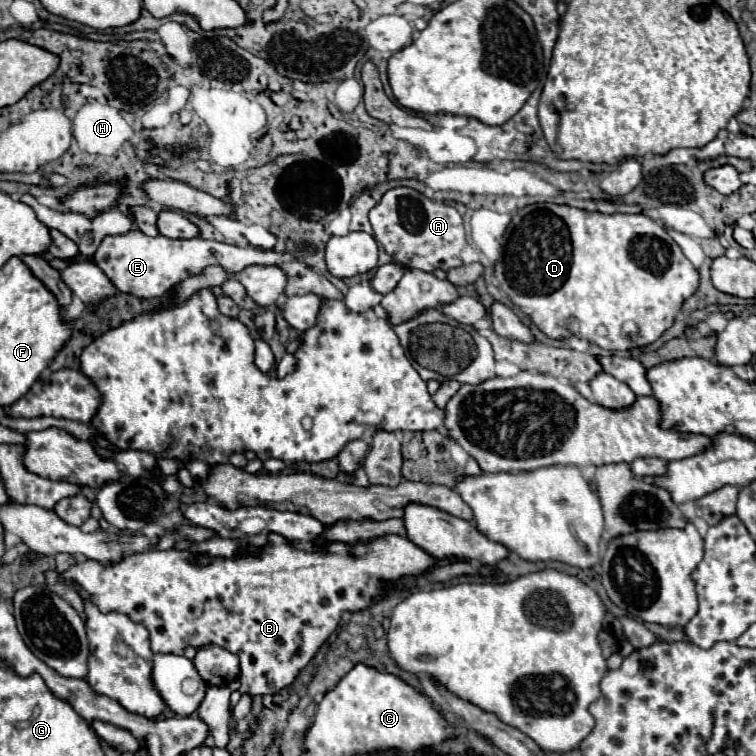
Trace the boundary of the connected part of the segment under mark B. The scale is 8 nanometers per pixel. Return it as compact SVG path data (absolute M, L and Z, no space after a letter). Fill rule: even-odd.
M270 534L270 546L252 548L246 546L248 554L236 560L216 558L210 566L196 566L188 560L186 552L178 550L150 550L132 554L120 564L102 566L94 560L84 560L64 572L64 582L78 582L90 592L92 602L100 612L124 612L134 622L140 622L150 632L152 652L182 654L186 646L202 648L214 642L230 652L240 654L240 690L250 696L276 694L278 690L292 684L296 674L314 658L326 638L338 628L342 612L356 612L378 600L384 582L394 582L400 576L420 576L434 564L434 558L422 548L412 544L404 536L386 536L368 544L346 546L330 542L326 552L304 552L292 548L282 536Z

